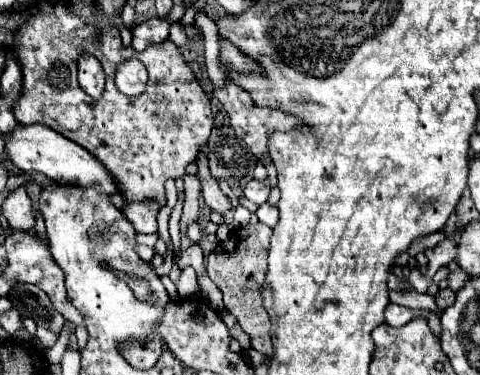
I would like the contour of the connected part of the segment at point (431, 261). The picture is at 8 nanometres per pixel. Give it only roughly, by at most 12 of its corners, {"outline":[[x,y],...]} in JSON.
{"outline":[[443,240],[427,248],[425,278],[455,258],[455,242]]}

